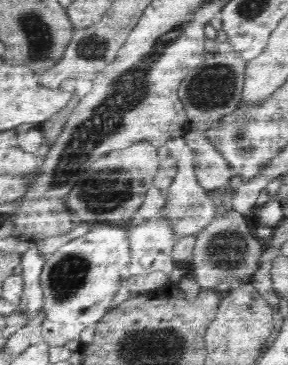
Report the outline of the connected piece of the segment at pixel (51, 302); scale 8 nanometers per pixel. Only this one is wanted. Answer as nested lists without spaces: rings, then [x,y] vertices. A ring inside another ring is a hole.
[[[93,225],[91,233],[68,241],[59,251],[45,258],[39,283],[43,296],[43,313],[45,319],[41,323],[43,339],[51,347],[61,345],[78,346],[81,333],[101,321],[110,310],[111,301],[119,291],[119,279],[127,275],[131,253],[129,239],[123,227],[115,225]],[[81,255],[81,257],[71,257]]]

